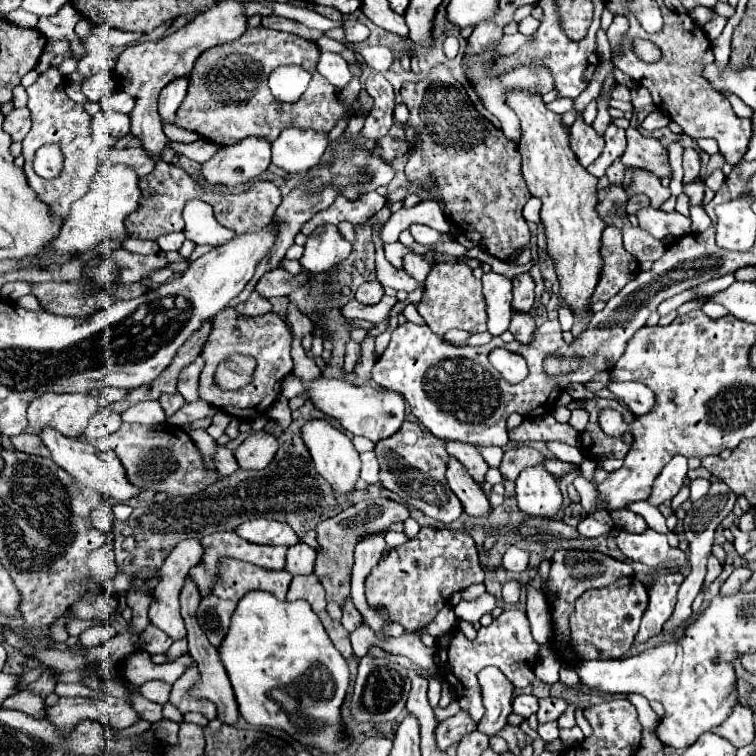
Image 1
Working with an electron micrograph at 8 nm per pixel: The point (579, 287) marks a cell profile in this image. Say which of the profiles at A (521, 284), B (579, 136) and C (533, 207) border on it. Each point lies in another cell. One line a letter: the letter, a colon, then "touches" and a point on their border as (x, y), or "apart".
A: apart
B: touches (573, 152)
C: touches (540, 205)

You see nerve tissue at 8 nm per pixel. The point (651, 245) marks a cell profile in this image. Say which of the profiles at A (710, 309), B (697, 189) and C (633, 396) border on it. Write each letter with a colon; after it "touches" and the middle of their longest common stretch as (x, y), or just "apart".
A: apart
B: apart
C: apart

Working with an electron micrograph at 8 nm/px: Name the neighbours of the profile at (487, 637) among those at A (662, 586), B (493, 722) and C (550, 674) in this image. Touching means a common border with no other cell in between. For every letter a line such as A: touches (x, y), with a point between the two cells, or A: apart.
A: apart
B: touches (481, 693)
C: touches (535, 667)

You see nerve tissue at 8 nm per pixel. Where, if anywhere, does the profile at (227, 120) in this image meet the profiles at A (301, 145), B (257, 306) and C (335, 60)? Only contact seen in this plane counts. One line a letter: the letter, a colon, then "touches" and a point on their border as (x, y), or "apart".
A: touches (299, 128)
B: apart
C: touches (321, 75)

